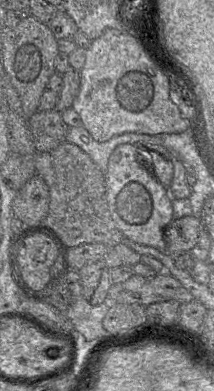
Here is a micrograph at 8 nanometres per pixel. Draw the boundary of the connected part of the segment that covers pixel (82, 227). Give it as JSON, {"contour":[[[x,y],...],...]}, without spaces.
{"contour":[[[65,141],[52,151],[36,152],[34,163],[36,174],[43,178],[49,189],[49,211],[45,223],[67,247],[87,243],[114,247],[123,241],[123,235],[117,229],[106,202],[105,173],[87,153]]]}

